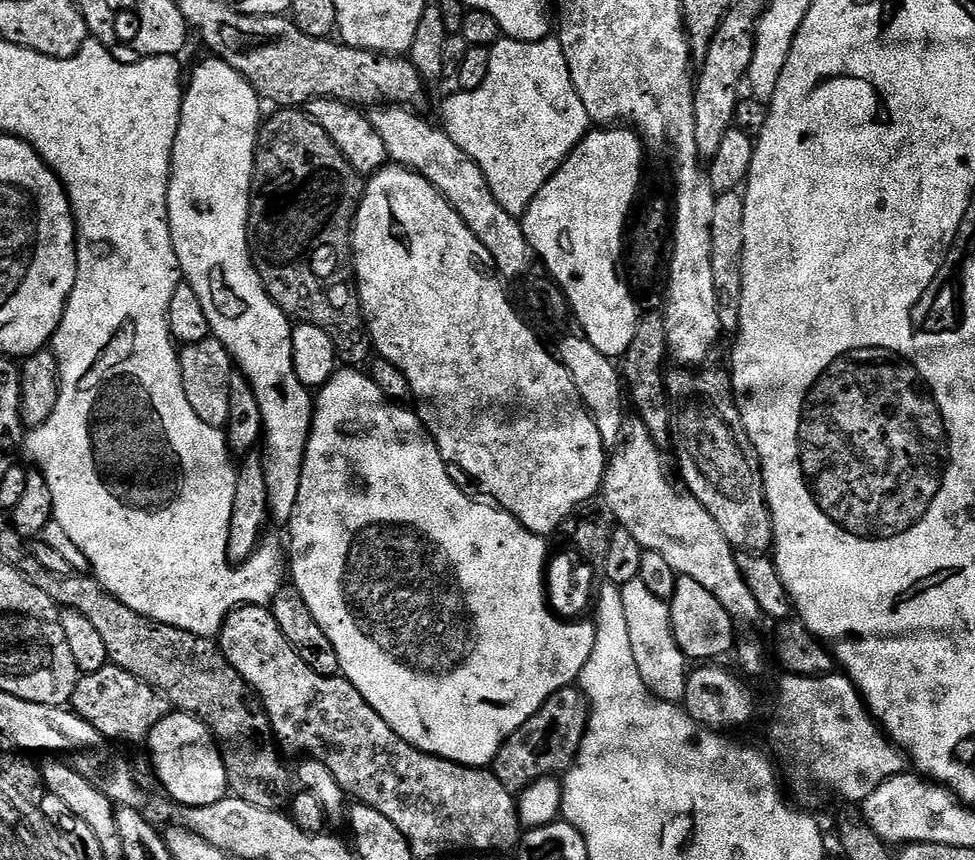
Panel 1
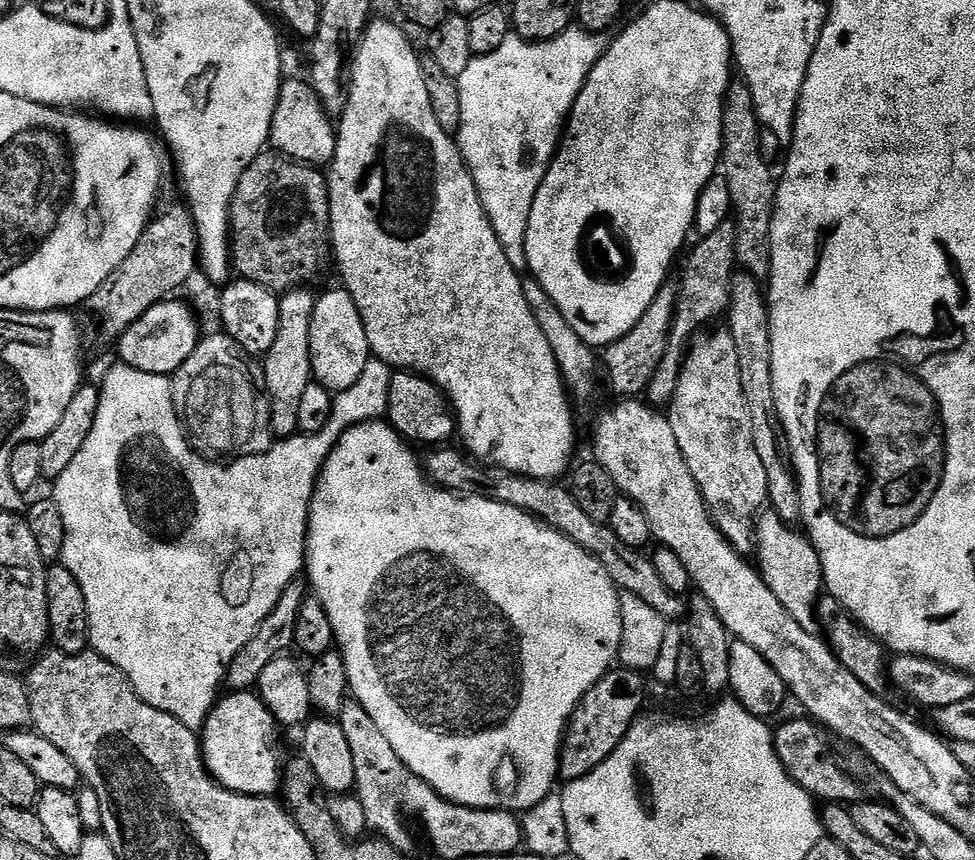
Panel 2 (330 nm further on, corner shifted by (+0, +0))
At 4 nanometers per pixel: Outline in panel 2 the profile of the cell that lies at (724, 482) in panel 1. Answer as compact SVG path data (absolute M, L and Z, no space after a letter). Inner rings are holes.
M764 510L757 515L754 533L754 557L760 577L766 582L770 594L782 602L782 610L810 633L817 631L816 601L825 591L824 571L820 565L820 556L803 535L798 536L784 520L771 510Z

